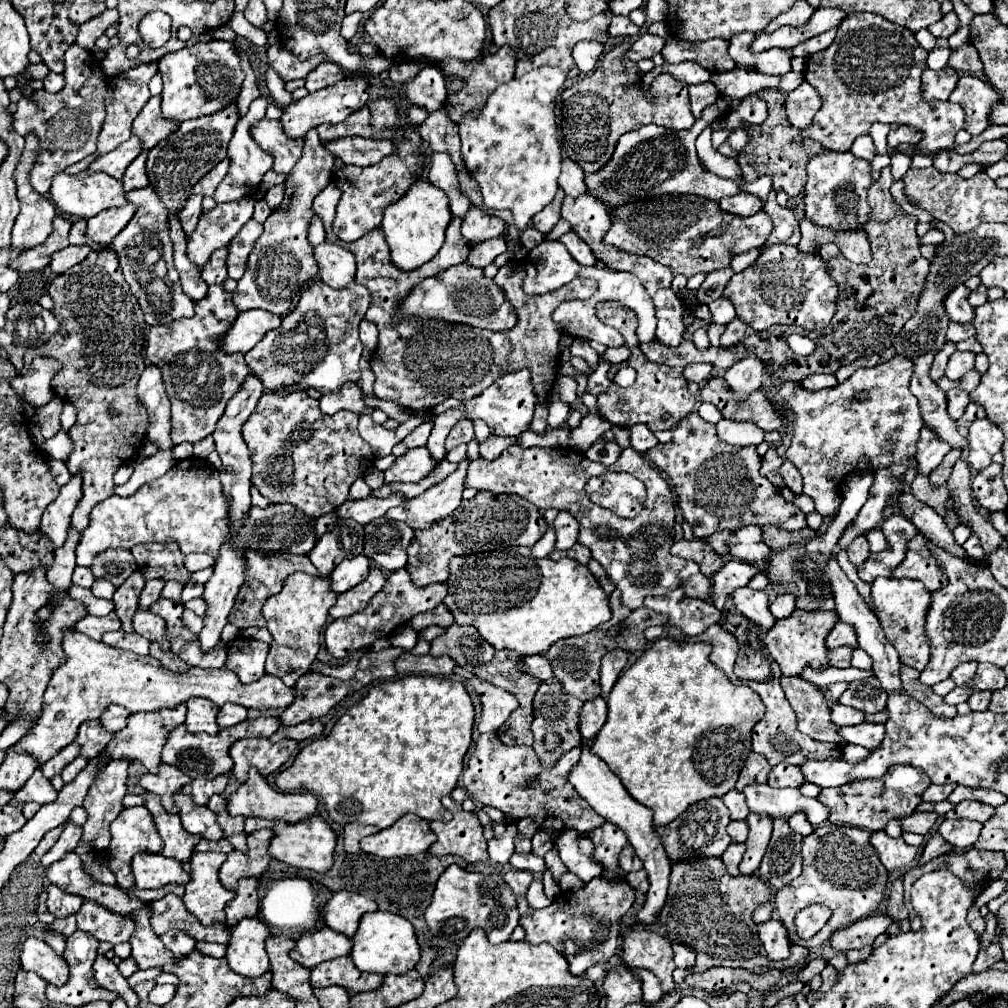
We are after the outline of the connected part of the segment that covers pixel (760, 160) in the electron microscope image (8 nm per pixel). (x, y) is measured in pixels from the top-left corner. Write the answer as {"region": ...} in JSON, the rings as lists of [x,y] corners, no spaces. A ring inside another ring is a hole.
{"region":[[[761,90],[757,92],[761,100],[767,102],[769,116],[763,124],[749,124],[743,130],[749,136],[747,146],[739,152],[739,166],[741,166],[741,176],[745,182],[755,182],[761,176],[771,176],[773,178],[773,188],[775,192],[785,190],[789,198],[795,198],[803,192],[805,182],[807,182],[807,164],[815,154],[821,154],[825,148],[817,144],[811,138],[805,138],[795,126],[789,124],[787,120],[787,110],[785,110],[785,94],[779,90]]]}

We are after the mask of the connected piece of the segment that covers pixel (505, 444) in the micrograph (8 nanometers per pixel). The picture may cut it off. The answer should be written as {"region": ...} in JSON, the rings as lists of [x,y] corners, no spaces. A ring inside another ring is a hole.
{"region":[[[489,436],[485,442],[479,442],[479,454],[485,460],[495,460],[503,450],[507,450],[511,444],[515,444],[517,438],[501,438],[501,436]]]}

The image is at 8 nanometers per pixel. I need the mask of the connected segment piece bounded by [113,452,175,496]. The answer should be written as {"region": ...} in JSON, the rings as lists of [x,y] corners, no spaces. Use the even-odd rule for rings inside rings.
{"region":[[[157,452],[155,456],[145,458],[143,462],[135,464],[135,472],[131,474],[129,482],[123,486],[117,486],[113,492],[119,496],[131,496],[135,494],[143,484],[163,476],[173,466],[173,454],[171,452]]]}

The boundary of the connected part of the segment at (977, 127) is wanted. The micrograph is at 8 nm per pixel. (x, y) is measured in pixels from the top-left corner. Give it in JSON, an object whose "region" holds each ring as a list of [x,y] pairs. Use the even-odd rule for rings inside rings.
{"region":[[[965,74],[959,78],[949,100],[961,104],[965,110],[965,130],[977,136],[989,126],[991,104],[999,100],[999,94],[977,76]]]}

